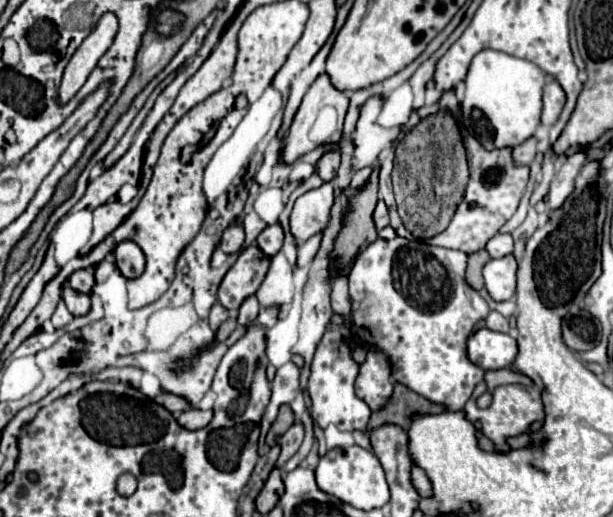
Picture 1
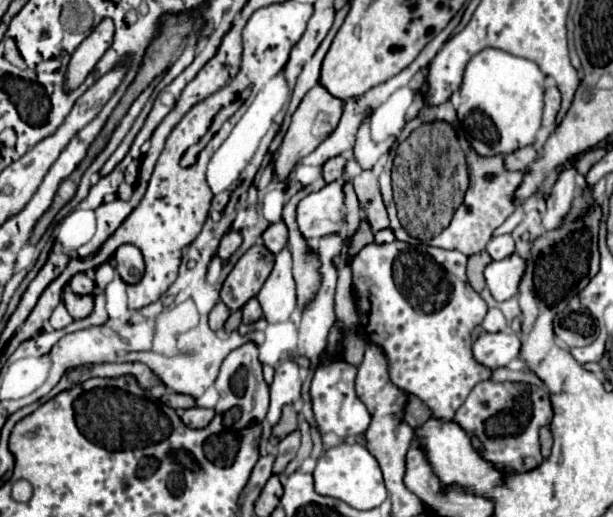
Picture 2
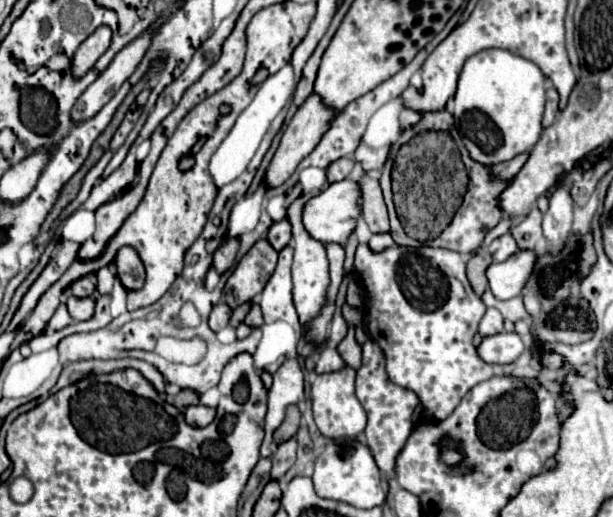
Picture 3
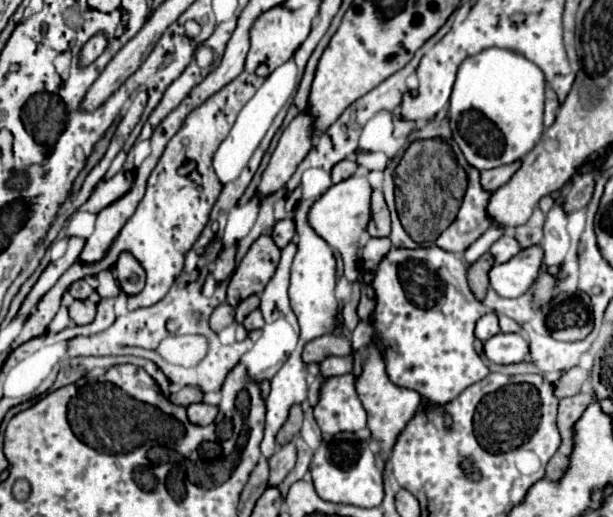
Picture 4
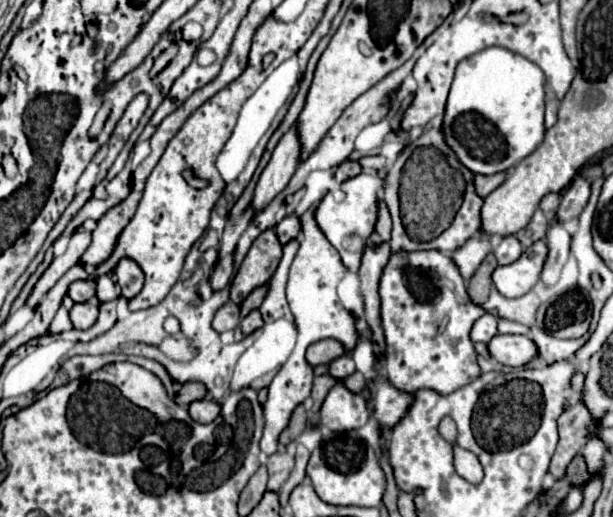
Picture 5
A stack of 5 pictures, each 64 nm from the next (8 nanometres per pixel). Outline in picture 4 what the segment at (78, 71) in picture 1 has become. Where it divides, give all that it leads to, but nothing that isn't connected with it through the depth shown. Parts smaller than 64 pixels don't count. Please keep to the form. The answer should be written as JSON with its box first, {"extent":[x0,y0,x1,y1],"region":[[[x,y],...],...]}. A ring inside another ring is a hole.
{"extent":[80,34,108,64],"region":[[[96,34],[96,36],[92,36],[92,38],[86,42],[86,46],[82,48],[80,64],[90,64],[92,60],[96,60],[96,58],[104,52],[106,44],[108,44],[108,40],[106,40],[104,34]]]}

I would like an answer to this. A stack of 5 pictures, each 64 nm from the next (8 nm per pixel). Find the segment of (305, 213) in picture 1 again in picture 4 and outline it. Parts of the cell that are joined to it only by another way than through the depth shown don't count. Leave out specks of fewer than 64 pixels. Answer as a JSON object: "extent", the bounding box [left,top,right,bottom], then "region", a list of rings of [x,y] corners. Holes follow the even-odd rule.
{"extent":[308,176,372,280],"region":[[[352,176],[340,184],[334,184],[326,194],[322,194],[314,206],[310,208],[308,220],[310,226],[316,230],[318,236],[322,236],[344,260],[344,276],[348,280],[358,278],[360,268],[360,234],[366,230],[370,222],[370,194],[372,186],[366,176]]]}

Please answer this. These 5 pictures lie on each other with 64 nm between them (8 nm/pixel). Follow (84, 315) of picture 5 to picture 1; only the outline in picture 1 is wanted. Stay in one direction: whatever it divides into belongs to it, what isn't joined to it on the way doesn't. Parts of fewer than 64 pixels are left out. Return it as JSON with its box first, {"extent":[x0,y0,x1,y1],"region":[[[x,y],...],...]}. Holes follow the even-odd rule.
{"extent":[62,286,90,316],"region":[[[64,286],[62,298],[64,298],[66,308],[70,310],[72,316],[84,316],[84,314],[88,314],[88,310],[90,310],[90,296],[88,294],[80,294],[80,292]]]}

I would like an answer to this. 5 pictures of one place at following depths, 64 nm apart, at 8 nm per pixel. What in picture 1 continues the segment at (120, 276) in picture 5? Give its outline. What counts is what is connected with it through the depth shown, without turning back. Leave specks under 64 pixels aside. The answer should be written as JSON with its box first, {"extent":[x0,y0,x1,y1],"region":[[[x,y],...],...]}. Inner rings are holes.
{"extent":[114,242,144,278],"region":[[[122,242],[114,250],[114,262],[126,278],[138,278],[144,272],[144,252],[134,242]]]}

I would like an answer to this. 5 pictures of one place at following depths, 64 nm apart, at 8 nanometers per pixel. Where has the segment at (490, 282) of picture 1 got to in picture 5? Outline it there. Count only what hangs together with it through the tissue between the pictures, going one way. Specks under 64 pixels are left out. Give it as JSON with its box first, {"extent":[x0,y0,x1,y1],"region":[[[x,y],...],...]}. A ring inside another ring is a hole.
{"extent":[492,240,548,298],"region":[[[538,240],[536,244],[524,250],[520,260],[508,266],[498,266],[492,276],[496,290],[506,298],[518,298],[530,292],[540,278],[546,256],[548,256],[548,246],[544,240]]]}

